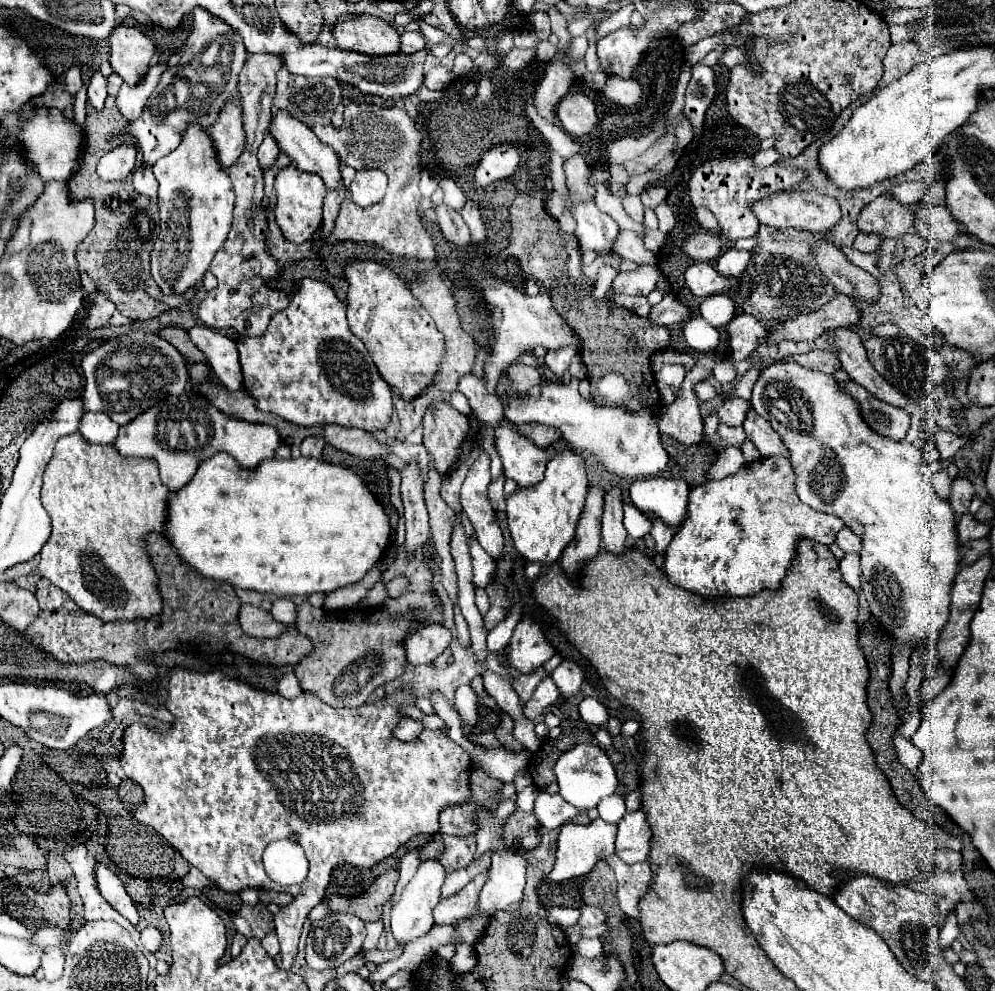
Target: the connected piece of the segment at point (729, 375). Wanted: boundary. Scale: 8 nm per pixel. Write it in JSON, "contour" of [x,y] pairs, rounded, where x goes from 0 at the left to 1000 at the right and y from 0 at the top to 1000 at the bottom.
{"contour":[[[728,364],[728,366],[722,366],[718,370],[718,380],[724,384],[724,386],[734,386],[740,382],[740,372],[738,372],[738,366],[736,364]]]}

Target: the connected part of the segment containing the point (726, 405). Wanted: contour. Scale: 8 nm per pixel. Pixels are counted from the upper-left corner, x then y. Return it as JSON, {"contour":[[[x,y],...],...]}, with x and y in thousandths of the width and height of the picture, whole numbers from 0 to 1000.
{"contour":[[[732,403],[728,405],[718,417],[724,421],[724,426],[732,430],[742,431],[746,430],[749,425],[752,415],[756,413],[754,405],[750,403]]]}

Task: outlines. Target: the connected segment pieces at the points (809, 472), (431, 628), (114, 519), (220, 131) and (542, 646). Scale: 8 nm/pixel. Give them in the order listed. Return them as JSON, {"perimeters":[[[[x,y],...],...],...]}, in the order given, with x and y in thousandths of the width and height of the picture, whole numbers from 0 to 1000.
{"perimeters":[[[[780,366],[766,372],[760,388],[768,388],[768,421],[776,427],[776,433],[786,441],[794,455],[794,467],[802,481],[802,499],[810,510],[842,520],[850,532],[854,532],[866,544],[864,568],[866,568],[866,598],[874,610],[874,619],[882,625],[901,649],[901,655],[917,651],[917,659],[927,657],[927,669],[939,677],[925,691],[923,715],[913,721],[907,732],[911,746],[921,740],[927,715],[949,697],[957,685],[957,677],[947,671],[943,659],[943,643],[953,629],[955,621],[955,592],[967,566],[967,552],[961,538],[961,520],[955,514],[953,504],[947,504],[925,477],[929,469],[927,457],[921,449],[911,445],[896,445],[876,435],[864,419],[864,409],[858,401],[844,393],[838,378],[810,372],[802,366]]],[[[442,629],[426,631],[422,637],[414,639],[406,651],[408,651],[408,663],[414,671],[428,671],[440,661],[444,661],[454,647],[454,639],[450,633]]],[[[72,437],[72,439],[60,441],[56,451],[54,451],[54,459],[52,459],[52,463],[50,463],[50,467],[48,467],[46,475],[44,475],[44,487],[42,487],[42,510],[48,516],[48,520],[52,522],[52,542],[44,550],[44,554],[40,558],[42,564],[40,564],[38,576],[46,584],[50,584],[54,590],[64,594],[78,608],[78,613],[82,613],[90,621],[101,623],[103,627],[137,627],[137,625],[159,623],[163,619],[163,600],[161,600],[161,594],[159,594],[159,580],[157,580],[157,576],[153,572],[151,560],[147,558],[147,542],[151,538],[165,538],[169,499],[171,499],[169,491],[163,489],[161,479],[159,479],[159,467],[155,463],[119,461],[119,457],[115,457],[115,453],[103,451],[103,449],[92,449],[80,437]]],[[[229,102],[229,106],[225,106],[219,122],[209,130],[209,134],[217,150],[219,164],[223,166],[223,171],[229,173],[239,162],[243,150],[247,148],[243,110],[235,108],[233,102]]],[[[527,621],[513,647],[513,671],[525,679],[535,679],[543,671],[547,671],[547,667],[551,667],[555,661],[557,653],[547,643],[545,631],[533,621]]]]}

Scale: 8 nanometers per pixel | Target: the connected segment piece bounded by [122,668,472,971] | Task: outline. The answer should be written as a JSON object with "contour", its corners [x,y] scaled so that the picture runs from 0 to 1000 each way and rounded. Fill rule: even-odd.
{"contour":[[[175,674],[171,682],[171,695],[169,695],[171,703],[169,703],[169,717],[175,721],[175,732],[171,736],[169,742],[157,742],[153,740],[149,734],[145,734],[143,730],[133,730],[127,734],[125,738],[125,758],[123,758],[123,776],[127,778],[127,782],[131,786],[135,786],[143,796],[145,796],[145,812],[141,812],[135,820],[135,824],[157,837],[157,841],[161,841],[163,845],[167,845],[167,849],[171,849],[171,853],[175,853],[183,865],[199,875],[209,887],[213,887],[221,897],[231,899],[231,901],[239,901],[247,895],[257,895],[257,897],[273,897],[273,899],[289,899],[295,909],[289,914],[283,915],[279,919],[279,923],[275,925],[275,935],[277,935],[277,943],[281,948],[281,962],[275,966],[277,974],[285,980],[289,980],[293,976],[293,970],[299,962],[299,946],[302,946],[302,937],[309,923],[318,915],[324,907],[326,907],[326,899],[332,891],[332,883],[334,877],[340,873],[356,873],[356,875],[374,875],[382,869],[386,869],[388,865],[396,863],[406,851],[410,851],[416,843],[436,843],[440,841],[440,822],[444,816],[448,816],[454,810],[468,810],[474,806],[474,798],[472,798],[472,780],[474,780],[474,770],[472,764],[468,762],[468,758],[458,752],[452,744],[442,742],[440,738],[426,738],[424,744],[420,744],[420,748],[414,750],[404,750],[400,746],[396,746],[394,742],[394,732],[400,730],[400,724],[404,724],[404,719],[400,717],[402,709],[412,709],[416,711],[416,703],[412,699],[396,699],[392,703],[386,703],[384,707],[378,707],[374,711],[364,711],[364,713],[356,713],[356,715],[336,715],[332,711],[326,711],[324,707],[320,707],[320,703],[316,703],[314,699],[304,699],[297,705],[285,705],[279,699],[269,699],[269,697],[259,697],[243,687],[235,687],[225,683],[221,677],[211,677],[211,679],[197,679],[189,675]],[[281,845],[289,845],[299,849],[306,859],[308,865],[312,869],[312,881],[308,885],[308,889],[304,889],[302,893],[291,893],[291,895],[281,895],[277,891],[273,891],[265,879],[263,873],[263,861],[267,857],[267,853],[275,847]]]}

